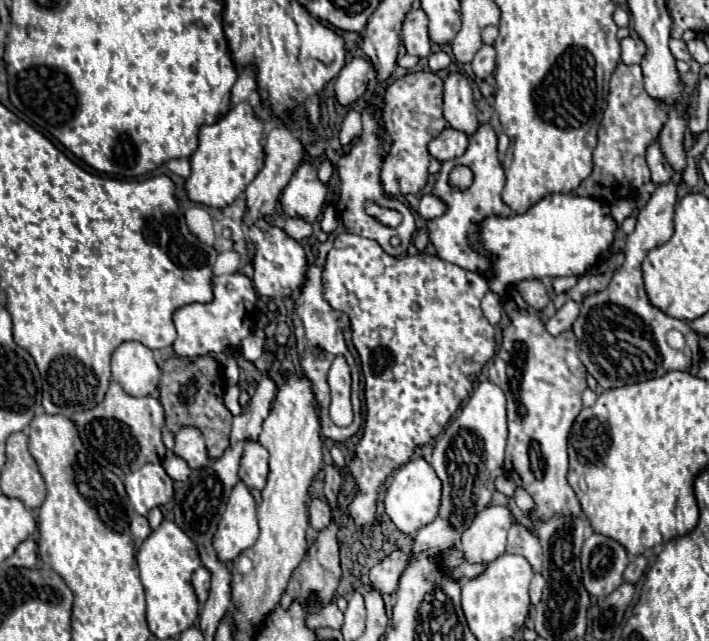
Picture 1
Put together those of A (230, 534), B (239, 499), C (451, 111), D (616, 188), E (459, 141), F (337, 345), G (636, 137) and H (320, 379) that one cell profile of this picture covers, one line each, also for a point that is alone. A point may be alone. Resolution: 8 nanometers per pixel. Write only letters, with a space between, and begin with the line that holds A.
A B
C
D G
E
F H

